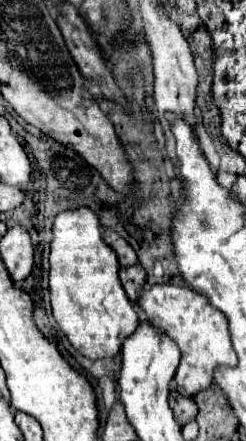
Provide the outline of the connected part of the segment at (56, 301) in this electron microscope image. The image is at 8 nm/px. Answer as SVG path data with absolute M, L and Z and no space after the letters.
M79 208L61 212L53 224L51 242L51 310L61 332L85 358L113 358L125 338L139 326L139 316L119 282L115 252L101 238L101 224L93 210Z

